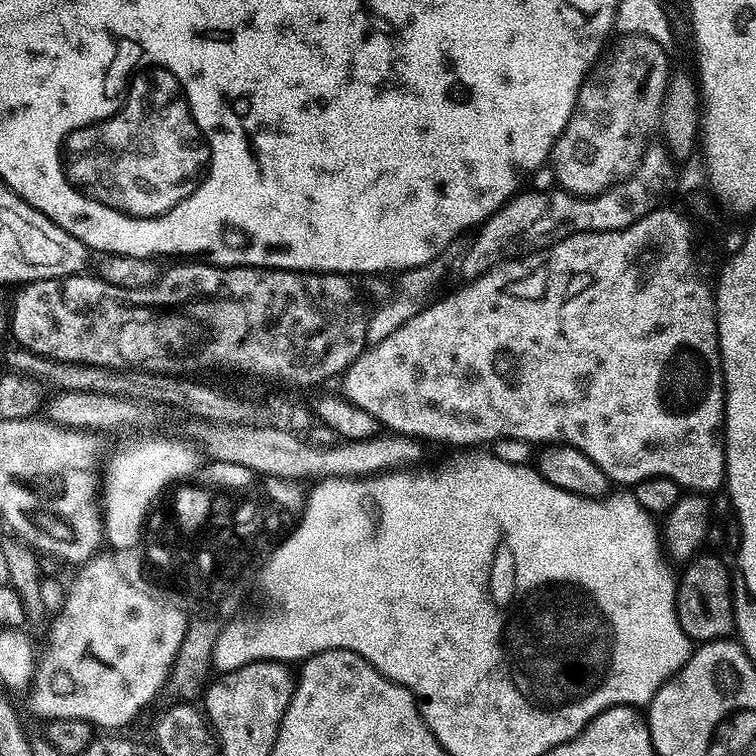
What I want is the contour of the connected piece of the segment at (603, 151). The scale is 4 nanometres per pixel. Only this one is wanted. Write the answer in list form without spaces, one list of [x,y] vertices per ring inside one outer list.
[[[621,35],[616,39],[611,41],[610,47],[584,77],[572,116],[552,147],[550,167],[556,175],[557,185],[573,196],[597,196],[628,179],[649,148],[651,136],[657,135],[661,127],[660,112],[670,77],[669,53],[658,46],[654,38]]]

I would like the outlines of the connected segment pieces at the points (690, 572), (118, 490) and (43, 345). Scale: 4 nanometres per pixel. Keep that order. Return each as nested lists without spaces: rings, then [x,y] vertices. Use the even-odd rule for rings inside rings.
[[[700,554],[683,565],[684,573],[679,573],[676,586],[676,613],[682,630],[693,642],[707,642],[709,640],[723,640],[733,635],[736,626],[736,612],[732,608],[732,589],[734,576],[719,560],[716,554]]]
[[[144,434],[141,440],[132,440],[124,444],[108,460],[108,465],[102,468],[102,525],[107,543],[112,543],[122,550],[132,549],[132,540],[136,540],[136,528],[140,527],[140,512],[144,512],[144,504],[148,504],[148,496],[164,484],[164,480],[172,480],[172,476],[180,476],[180,472],[188,472],[188,468],[196,465],[196,459],[201,453],[192,444],[184,440],[175,440],[172,436],[164,434]]]
[[[88,275],[64,276],[61,280],[29,280],[15,289],[16,297],[10,309],[10,333],[20,343],[17,345],[21,349],[33,352],[36,356],[45,356],[48,360],[101,364],[104,368],[110,368],[110,361],[114,360],[114,348],[110,340],[114,336],[114,326],[118,324],[118,308],[122,306],[126,289],[107,284],[99,275]]]

